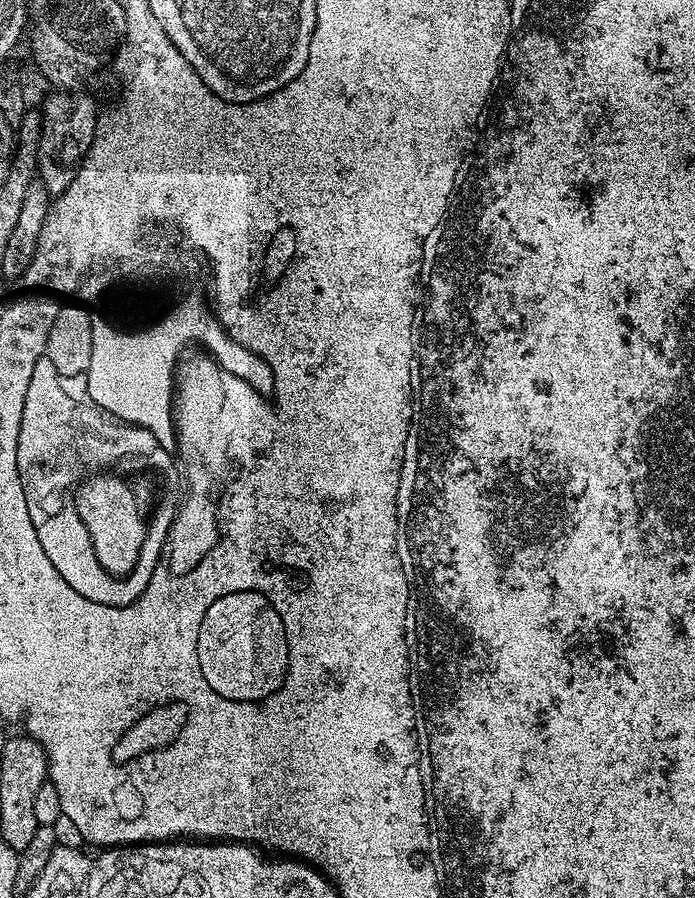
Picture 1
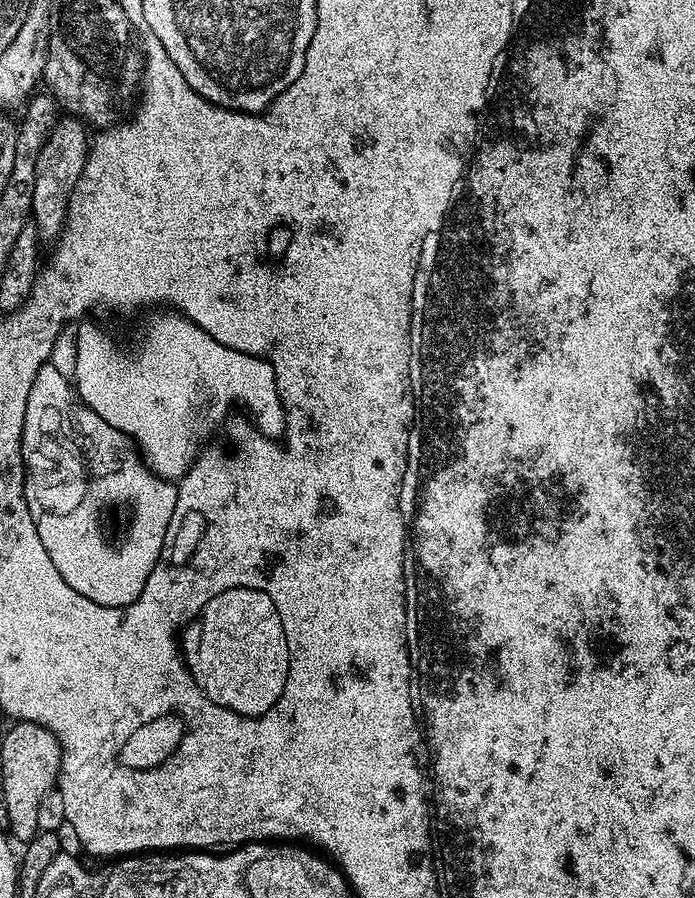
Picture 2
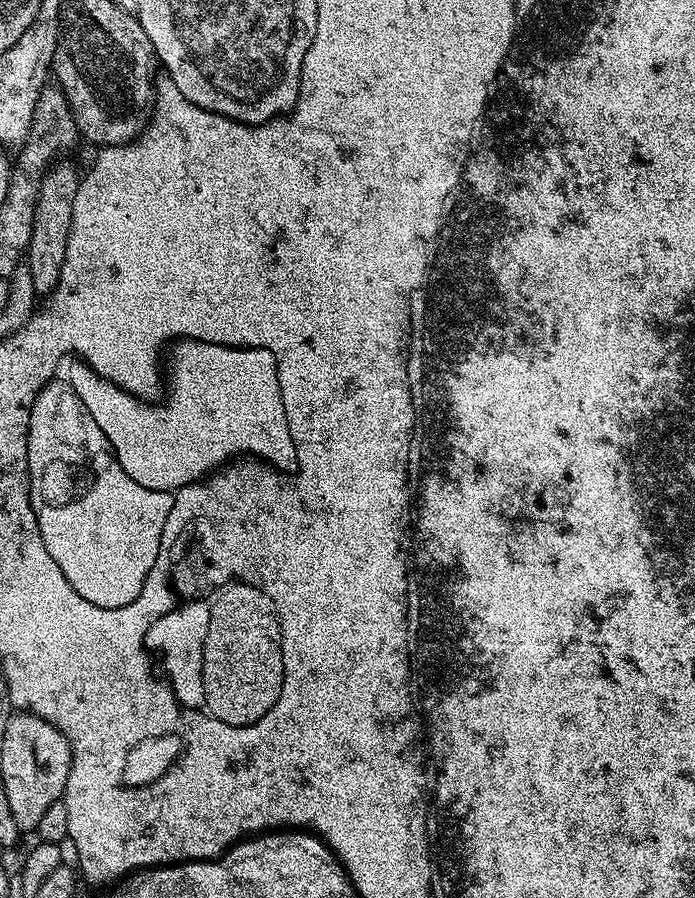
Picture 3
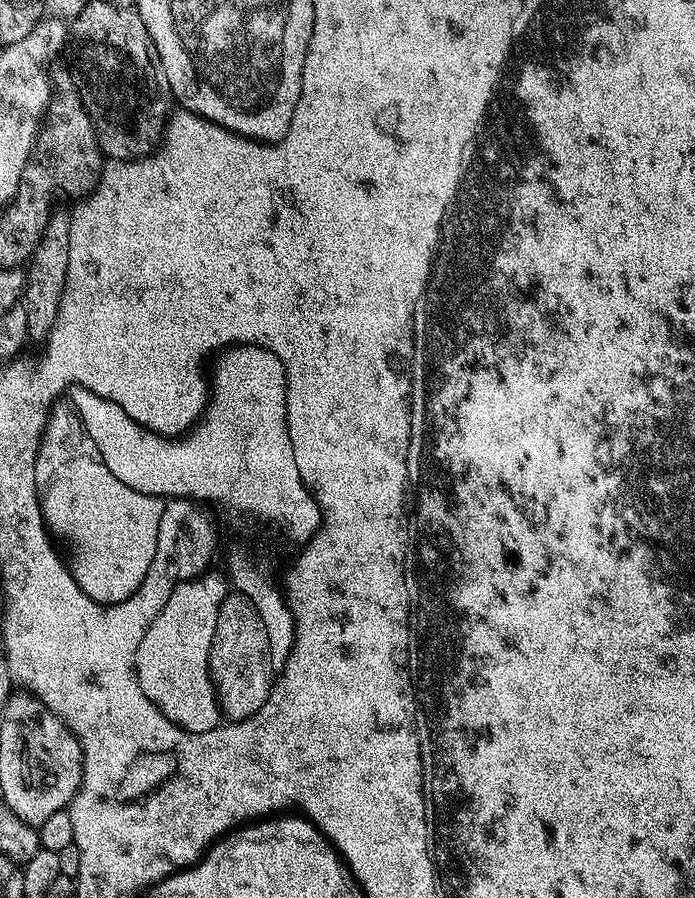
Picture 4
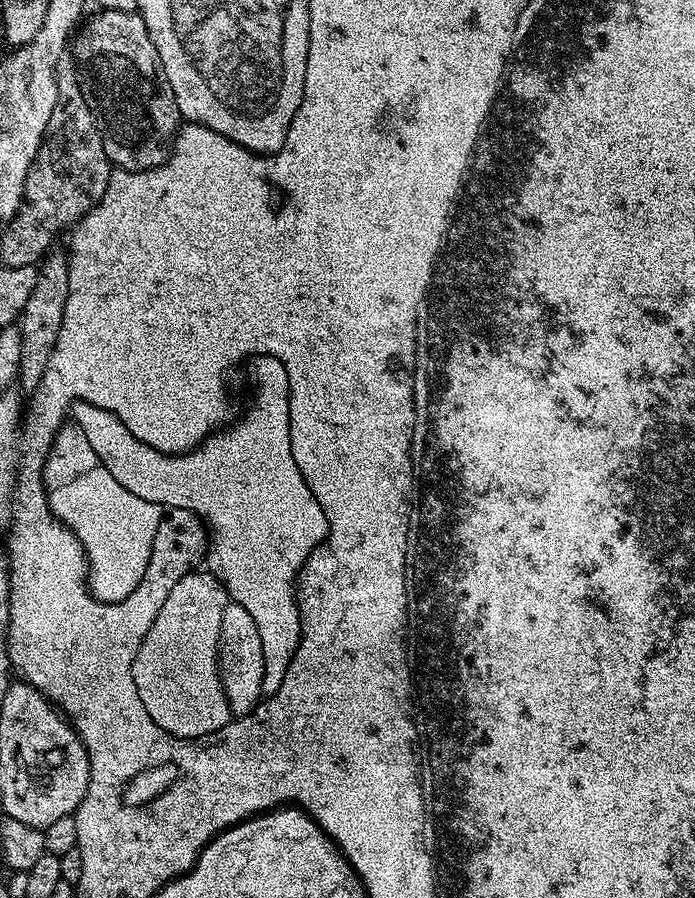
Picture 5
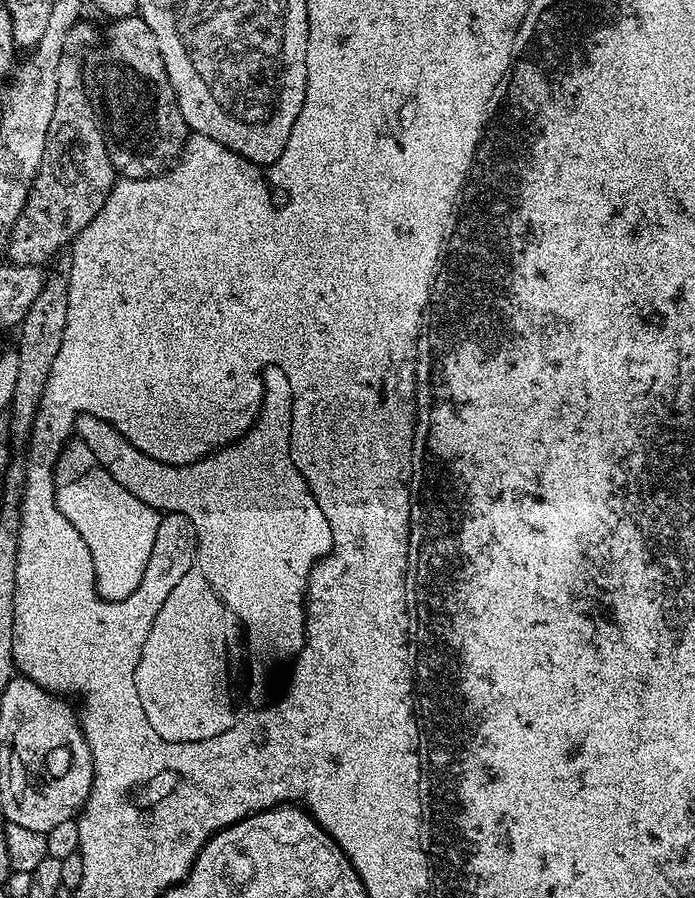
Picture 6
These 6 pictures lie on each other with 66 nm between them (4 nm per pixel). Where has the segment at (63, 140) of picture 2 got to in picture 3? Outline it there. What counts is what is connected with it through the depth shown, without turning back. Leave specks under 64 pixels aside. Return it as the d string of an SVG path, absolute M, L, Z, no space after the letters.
M53 163L42 178L26 253L26 263L34 278L34 290L40 298L51 296L60 281L62 262L66 262L66 242L70 242L70 222L74 218L74 194L78 194L80 185L81 173L76 172L75 166L60 163Z

